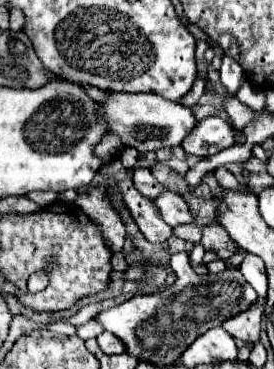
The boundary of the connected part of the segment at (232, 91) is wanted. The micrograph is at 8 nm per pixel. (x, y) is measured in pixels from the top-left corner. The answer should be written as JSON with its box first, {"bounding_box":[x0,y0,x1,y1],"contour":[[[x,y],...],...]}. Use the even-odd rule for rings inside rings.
{"bounding_box":[220,55,244,95],"contour":[[[228,55],[222,57],[222,67],[220,67],[220,83],[226,89],[228,95],[236,95],[238,89],[244,83],[244,71],[242,67]]]}

